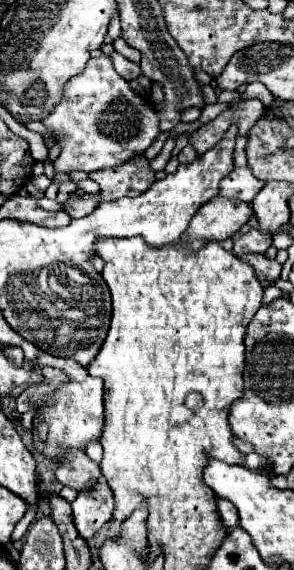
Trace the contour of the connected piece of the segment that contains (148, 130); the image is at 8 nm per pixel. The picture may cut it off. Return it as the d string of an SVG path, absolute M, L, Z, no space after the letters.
M100 55L98 59L90 59L84 73L76 75L74 79L70 79L66 83L62 101L58 103L54 113L44 119L44 125L54 135L58 135L58 145L62 147L60 157L54 161L54 171L56 173L72 173L72 171L92 173L92 171L98 171L98 169L118 167L118 165L126 163L130 157L142 155L152 145L156 135L160 133L156 111L150 105L146 105L144 97L134 93L128 87L126 79L122 79L114 71L110 55Z

